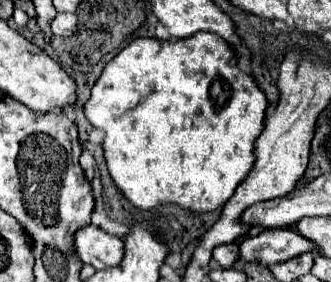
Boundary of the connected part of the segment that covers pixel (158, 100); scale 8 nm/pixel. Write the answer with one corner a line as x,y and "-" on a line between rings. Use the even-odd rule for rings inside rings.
195,33
193,37
177,39
177,41
161,41
161,45
149,45
149,37
139,37
133,39
125,49
121,49
103,69
101,77
91,89
91,97
85,103
85,117
93,127
99,127
105,131
103,139
103,151
109,167
109,175
113,183
123,191
123,195
139,209
153,209
159,203
177,203
183,209
191,211
213,211
221,207
237,189
237,185
249,175
249,171
255,165
255,141
263,131
263,119
265,119
265,109
267,109
267,97
265,93
257,87
251,75
243,73
237,67
235,53
233,49
221,41
215,33

